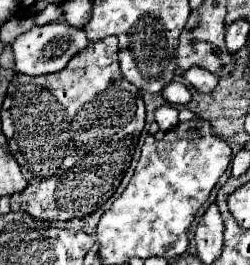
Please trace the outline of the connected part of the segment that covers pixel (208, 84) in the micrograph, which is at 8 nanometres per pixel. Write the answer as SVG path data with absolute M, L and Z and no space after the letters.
M190 68L190 72L186 72L184 78L192 88L196 88L202 94L210 94L218 86L218 76L210 74L210 72L202 70L202 68Z

